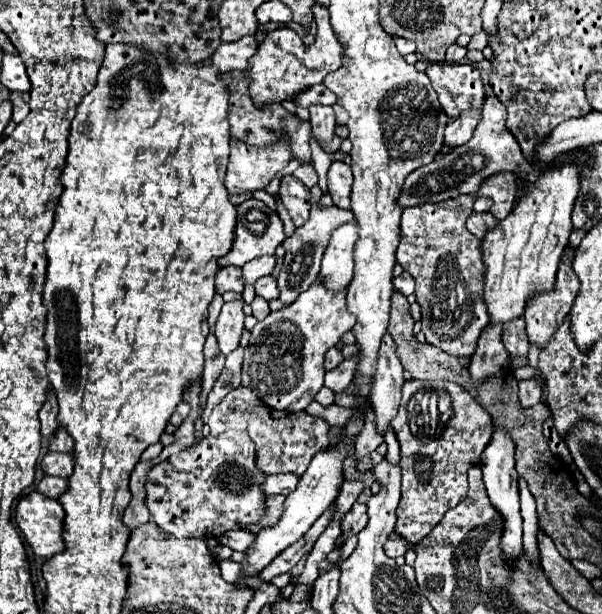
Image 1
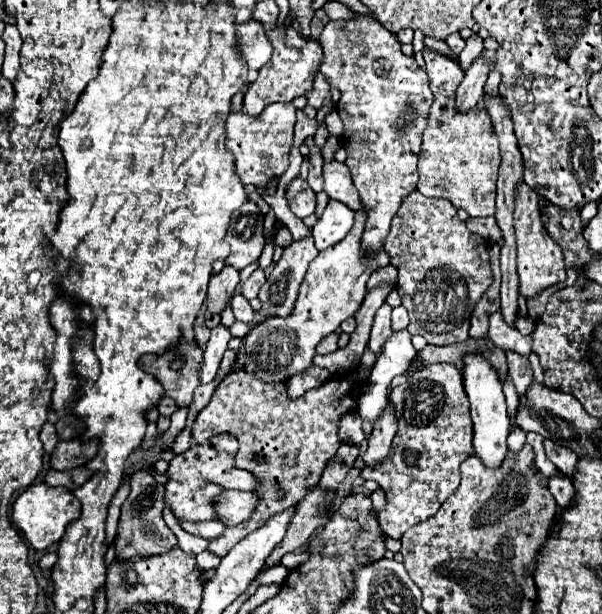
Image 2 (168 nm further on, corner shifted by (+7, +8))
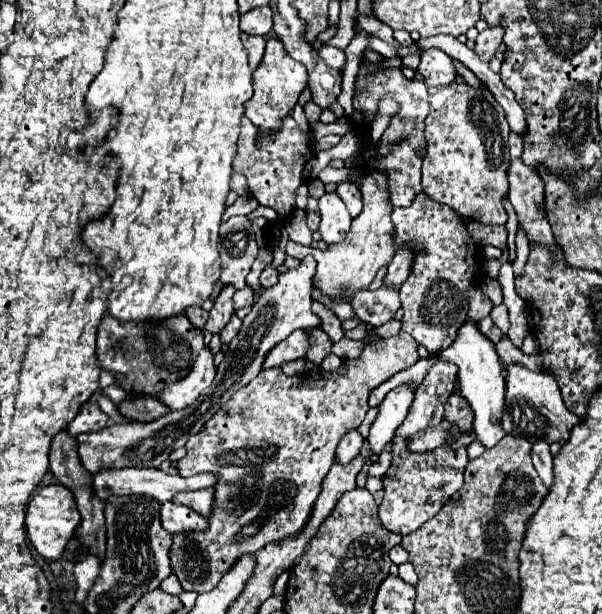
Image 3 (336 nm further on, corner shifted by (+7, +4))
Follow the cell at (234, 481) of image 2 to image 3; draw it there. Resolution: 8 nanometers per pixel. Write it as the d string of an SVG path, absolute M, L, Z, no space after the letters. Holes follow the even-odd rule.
M109 469L109 471L99 471L97 475L93 475L95 493L103 501L109 499L111 495L149 495L149 497L163 503L163 501L173 499L175 493L213 487L215 483L217 483L217 477L211 473L199 473L199 475L193 475L189 479L183 479L179 475L167 475L161 469Z

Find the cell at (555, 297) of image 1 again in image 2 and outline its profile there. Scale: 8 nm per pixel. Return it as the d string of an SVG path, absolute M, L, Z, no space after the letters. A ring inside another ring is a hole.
M529 185L517 187L517 209L515 209L515 231L517 231L517 273L519 273L519 293L525 299L537 297L547 287L565 281L565 265L561 247L547 235L539 211L539 195Z

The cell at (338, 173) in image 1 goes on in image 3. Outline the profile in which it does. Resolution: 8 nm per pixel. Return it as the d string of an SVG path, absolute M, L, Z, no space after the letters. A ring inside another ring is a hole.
M347 181L339 183L337 195L339 195L339 197L343 199L343 203L347 205L351 217L357 217L357 215L361 213L363 201L361 201L361 191L359 191L359 187L357 187L355 183L347 183Z

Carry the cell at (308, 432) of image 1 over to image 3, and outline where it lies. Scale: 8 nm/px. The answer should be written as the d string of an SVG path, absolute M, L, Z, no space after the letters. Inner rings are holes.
M399 331L395 337L369 343L359 359L345 359L339 371L327 373L327 379L325 371L287 377L279 367L263 369L247 387L241 387L209 419L209 423L201 427L197 435L189 437L185 445L187 455L177 463L179 475L191 477L193 473L213 473L219 481L213 487L217 505L207 519L209 527L205 531L173 535L173 549L169 553L171 571L177 575L183 591L211 591L213 587L217 587L221 577L237 563L237 557L255 553L267 543L277 543L301 533L321 493L321 483L329 467L333 465L339 439L347 431L361 425L369 409L367 397L375 387L419 361L417 347L419 343L413 341L409 333Z

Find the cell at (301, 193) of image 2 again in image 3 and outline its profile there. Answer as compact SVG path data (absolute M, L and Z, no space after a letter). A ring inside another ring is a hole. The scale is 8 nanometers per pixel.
M309 199L309 205L307 205L307 225L311 231L319 229L319 209L315 199Z

